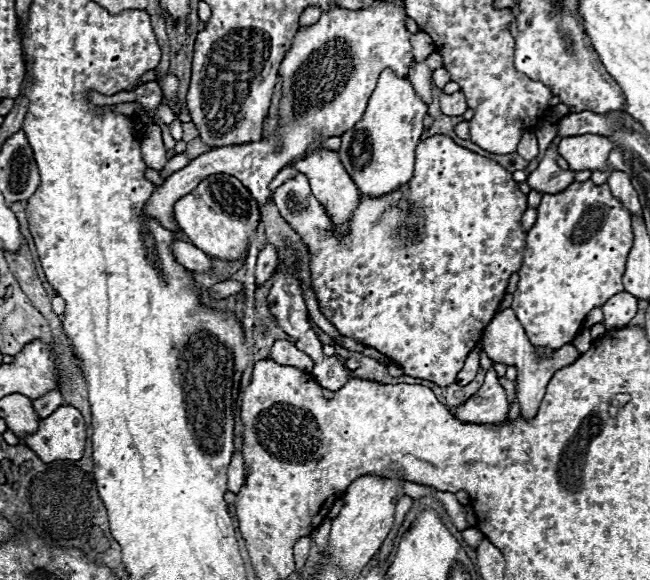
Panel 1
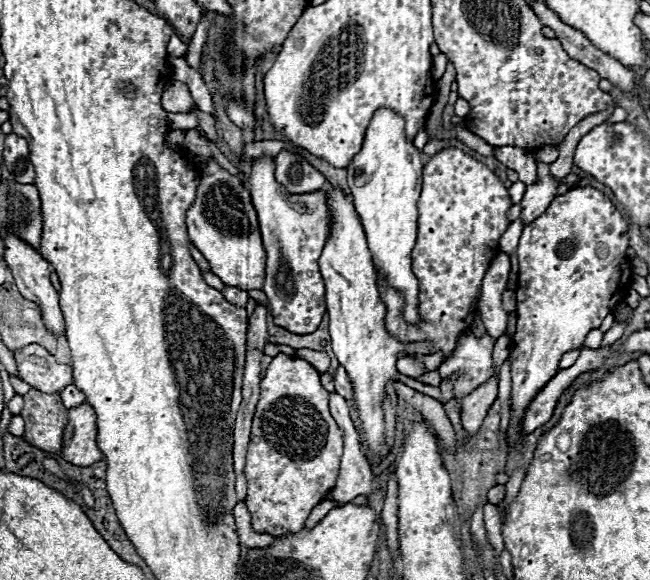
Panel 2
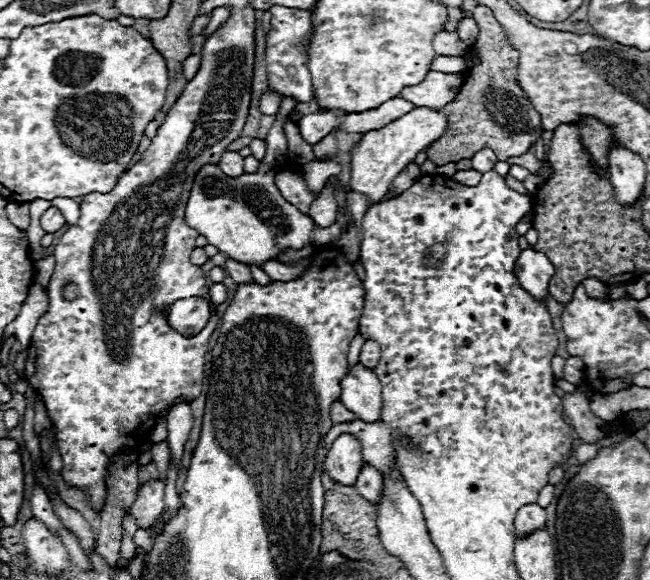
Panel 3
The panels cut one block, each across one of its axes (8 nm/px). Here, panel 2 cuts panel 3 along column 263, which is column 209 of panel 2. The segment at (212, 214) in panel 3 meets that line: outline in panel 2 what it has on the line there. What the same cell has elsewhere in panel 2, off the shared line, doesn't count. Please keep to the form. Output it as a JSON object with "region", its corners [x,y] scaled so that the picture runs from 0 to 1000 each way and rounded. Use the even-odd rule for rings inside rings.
{"region":[[[323,286],[320,303],[311,303],[308,321],[302,324],[302,341],[286,366],[286,393],[298,424],[323,452],[323,466],[338,476],[345,490],[369,500],[403,497],[409,434],[388,341],[366,303],[357,303],[338,286]]]}

